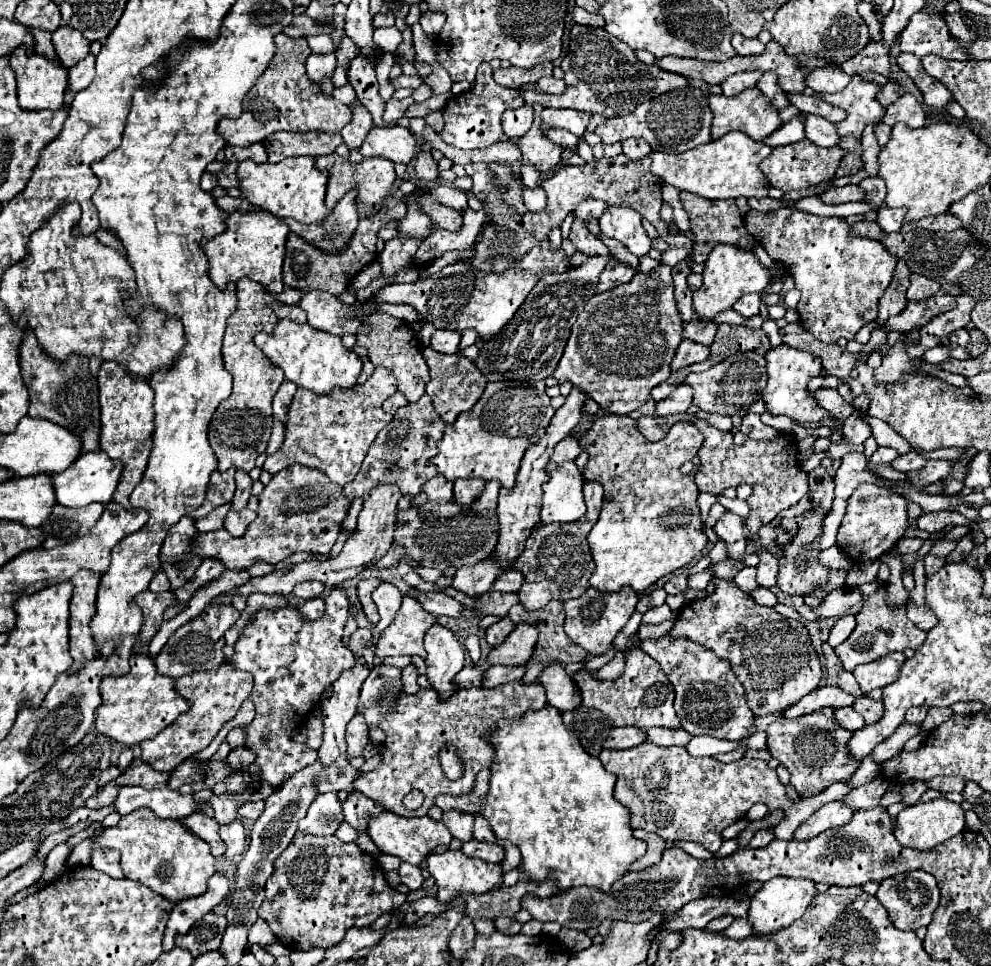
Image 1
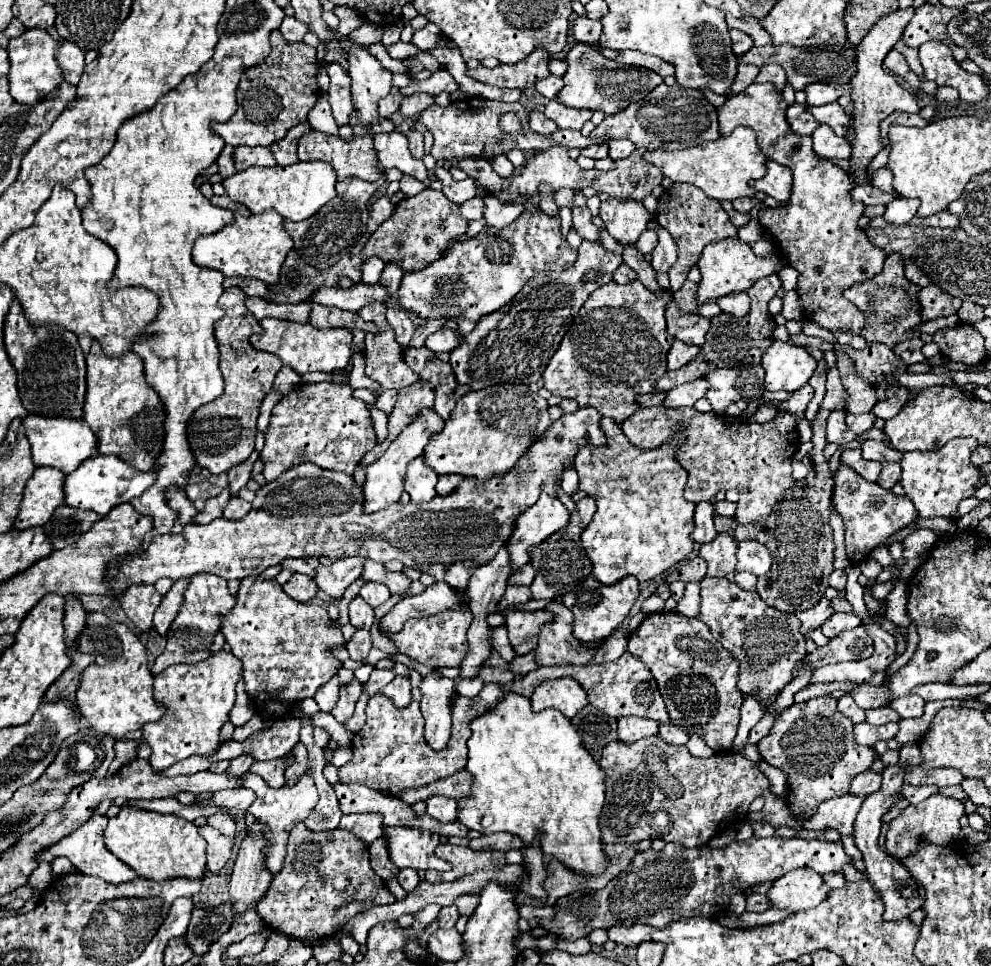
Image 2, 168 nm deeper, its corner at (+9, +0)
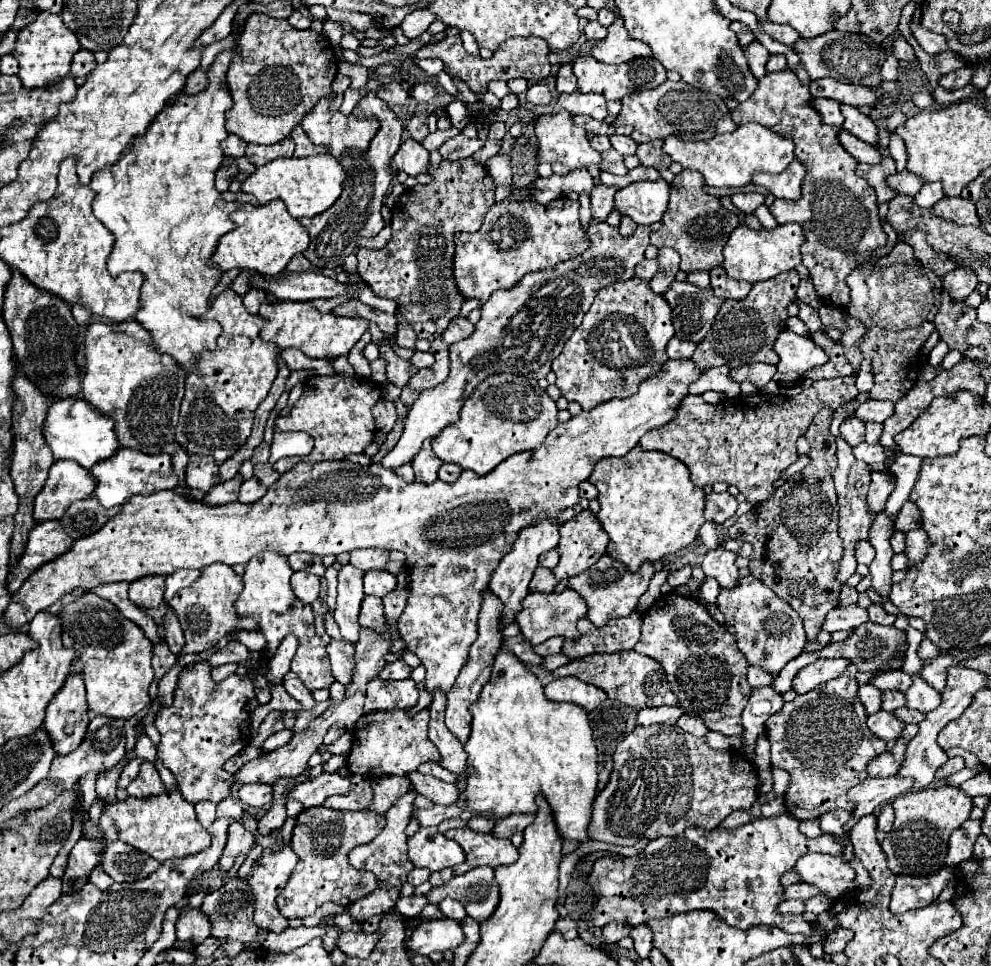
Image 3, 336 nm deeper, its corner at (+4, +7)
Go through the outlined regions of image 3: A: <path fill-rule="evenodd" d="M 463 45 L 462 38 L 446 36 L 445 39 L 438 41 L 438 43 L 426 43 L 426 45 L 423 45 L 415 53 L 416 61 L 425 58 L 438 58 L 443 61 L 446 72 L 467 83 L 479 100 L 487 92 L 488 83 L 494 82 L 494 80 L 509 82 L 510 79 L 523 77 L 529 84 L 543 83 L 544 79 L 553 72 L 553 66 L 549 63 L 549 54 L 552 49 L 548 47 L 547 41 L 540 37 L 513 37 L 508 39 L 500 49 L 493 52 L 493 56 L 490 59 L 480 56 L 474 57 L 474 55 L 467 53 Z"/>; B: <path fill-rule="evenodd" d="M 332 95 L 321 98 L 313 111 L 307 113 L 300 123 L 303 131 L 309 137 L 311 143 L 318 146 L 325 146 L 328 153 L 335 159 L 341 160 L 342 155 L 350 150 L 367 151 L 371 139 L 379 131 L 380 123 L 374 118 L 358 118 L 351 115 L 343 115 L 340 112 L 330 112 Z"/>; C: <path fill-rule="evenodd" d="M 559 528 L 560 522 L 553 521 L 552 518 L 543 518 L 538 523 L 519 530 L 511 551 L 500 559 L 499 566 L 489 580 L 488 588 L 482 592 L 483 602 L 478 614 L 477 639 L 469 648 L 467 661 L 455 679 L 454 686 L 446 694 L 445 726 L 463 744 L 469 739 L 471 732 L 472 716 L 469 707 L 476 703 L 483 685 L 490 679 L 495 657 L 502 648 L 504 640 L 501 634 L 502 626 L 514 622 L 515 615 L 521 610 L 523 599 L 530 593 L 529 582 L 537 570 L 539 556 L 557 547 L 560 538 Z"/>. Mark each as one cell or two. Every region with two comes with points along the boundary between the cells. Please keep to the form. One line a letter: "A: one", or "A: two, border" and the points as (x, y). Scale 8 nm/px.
A: one
B: one
C: two, border (487, 588), (502, 603), (501, 626)

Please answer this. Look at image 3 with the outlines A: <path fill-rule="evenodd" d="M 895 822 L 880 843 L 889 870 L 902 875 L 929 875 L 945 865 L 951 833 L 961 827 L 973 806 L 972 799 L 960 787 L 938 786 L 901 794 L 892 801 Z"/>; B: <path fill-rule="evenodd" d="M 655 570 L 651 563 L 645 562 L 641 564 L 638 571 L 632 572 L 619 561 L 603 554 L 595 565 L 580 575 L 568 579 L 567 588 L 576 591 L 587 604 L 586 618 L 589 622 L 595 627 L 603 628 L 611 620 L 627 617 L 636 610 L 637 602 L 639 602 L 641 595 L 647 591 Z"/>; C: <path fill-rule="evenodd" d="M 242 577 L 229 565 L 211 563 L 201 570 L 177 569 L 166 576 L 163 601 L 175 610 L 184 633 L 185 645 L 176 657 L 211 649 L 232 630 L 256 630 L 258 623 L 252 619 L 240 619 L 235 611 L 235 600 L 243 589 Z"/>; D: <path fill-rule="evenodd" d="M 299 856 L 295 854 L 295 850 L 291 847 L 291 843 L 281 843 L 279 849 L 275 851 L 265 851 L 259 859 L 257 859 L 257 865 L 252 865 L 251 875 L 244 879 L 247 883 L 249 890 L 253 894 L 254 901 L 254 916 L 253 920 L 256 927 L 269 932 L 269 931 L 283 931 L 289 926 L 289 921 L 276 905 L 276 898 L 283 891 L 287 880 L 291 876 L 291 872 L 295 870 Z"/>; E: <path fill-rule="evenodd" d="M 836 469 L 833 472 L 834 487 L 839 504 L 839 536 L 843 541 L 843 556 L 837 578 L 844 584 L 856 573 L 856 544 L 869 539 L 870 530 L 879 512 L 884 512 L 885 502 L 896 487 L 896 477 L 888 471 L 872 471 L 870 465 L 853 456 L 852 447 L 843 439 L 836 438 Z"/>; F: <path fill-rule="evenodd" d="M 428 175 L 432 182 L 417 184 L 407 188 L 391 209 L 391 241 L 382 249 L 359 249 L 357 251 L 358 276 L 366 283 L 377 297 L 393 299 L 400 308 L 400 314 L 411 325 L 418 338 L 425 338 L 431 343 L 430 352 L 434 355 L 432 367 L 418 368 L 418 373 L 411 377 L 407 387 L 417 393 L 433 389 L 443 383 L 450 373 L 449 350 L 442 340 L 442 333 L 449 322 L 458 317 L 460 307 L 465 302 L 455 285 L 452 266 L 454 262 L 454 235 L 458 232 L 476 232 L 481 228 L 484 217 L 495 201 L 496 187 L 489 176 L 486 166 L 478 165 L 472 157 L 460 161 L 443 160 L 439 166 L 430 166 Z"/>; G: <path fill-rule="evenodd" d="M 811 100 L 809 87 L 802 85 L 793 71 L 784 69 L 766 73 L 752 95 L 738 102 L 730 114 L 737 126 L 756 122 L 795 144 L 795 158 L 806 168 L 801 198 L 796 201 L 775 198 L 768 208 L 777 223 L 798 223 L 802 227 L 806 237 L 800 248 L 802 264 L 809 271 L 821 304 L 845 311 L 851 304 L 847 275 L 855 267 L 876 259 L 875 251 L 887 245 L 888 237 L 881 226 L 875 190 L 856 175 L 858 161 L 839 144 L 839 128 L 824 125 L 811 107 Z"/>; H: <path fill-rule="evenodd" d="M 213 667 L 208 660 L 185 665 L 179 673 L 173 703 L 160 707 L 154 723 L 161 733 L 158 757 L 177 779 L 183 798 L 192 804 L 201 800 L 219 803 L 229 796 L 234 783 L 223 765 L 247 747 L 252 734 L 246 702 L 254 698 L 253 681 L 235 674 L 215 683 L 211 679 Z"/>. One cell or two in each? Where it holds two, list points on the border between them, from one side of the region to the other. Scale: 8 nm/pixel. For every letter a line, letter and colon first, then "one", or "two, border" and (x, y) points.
A: one
B: one
C: two, border (200, 570), (194, 581), (183, 587), (168, 603)
D: one
E: two, border (872, 471), (869, 474), (866, 502), (871, 511), (878, 512)
F: one
G: one
H: one

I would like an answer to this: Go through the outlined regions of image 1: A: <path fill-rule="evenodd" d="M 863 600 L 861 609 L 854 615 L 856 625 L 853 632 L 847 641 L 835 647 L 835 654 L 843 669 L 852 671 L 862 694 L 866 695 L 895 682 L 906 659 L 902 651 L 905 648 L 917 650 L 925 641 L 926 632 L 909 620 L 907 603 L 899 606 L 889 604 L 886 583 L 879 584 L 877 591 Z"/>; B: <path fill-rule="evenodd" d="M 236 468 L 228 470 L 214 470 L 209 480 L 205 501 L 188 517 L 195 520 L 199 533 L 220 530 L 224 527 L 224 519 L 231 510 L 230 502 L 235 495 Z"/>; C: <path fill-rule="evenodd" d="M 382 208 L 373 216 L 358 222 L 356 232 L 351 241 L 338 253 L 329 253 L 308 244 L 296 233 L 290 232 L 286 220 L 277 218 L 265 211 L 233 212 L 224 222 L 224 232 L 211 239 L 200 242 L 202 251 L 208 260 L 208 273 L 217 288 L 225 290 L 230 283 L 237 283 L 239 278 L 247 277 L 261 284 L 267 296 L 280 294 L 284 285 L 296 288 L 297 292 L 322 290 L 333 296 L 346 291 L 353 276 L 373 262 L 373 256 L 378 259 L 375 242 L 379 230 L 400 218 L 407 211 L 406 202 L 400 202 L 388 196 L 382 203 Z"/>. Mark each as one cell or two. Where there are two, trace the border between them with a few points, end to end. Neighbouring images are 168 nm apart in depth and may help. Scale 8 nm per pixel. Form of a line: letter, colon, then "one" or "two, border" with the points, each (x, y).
A: two, border (901, 651), (886, 653), (870, 662), (859, 665), (852, 671)
B: two, border (229, 503), (222, 503), (209, 513), (195, 520)
C: two, border (290, 232), (285, 240), (281, 267), (281, 277), (284, 284)

